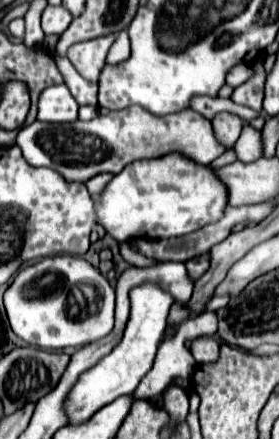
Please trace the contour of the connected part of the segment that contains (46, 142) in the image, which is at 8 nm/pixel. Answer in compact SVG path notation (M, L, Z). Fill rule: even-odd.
M131 107L123 111L111 111L97 115L91 121L73 123L41 123L35 121L19 129L17 145L23 157L33 167L55 169L65 181L87 183L97 173L121 173L121 169L133 161L159 159L169 153L179 153L199 165L209 165L221 157L227 147L215 139L213 125L193 109L171 117L155 117L143 107Z

